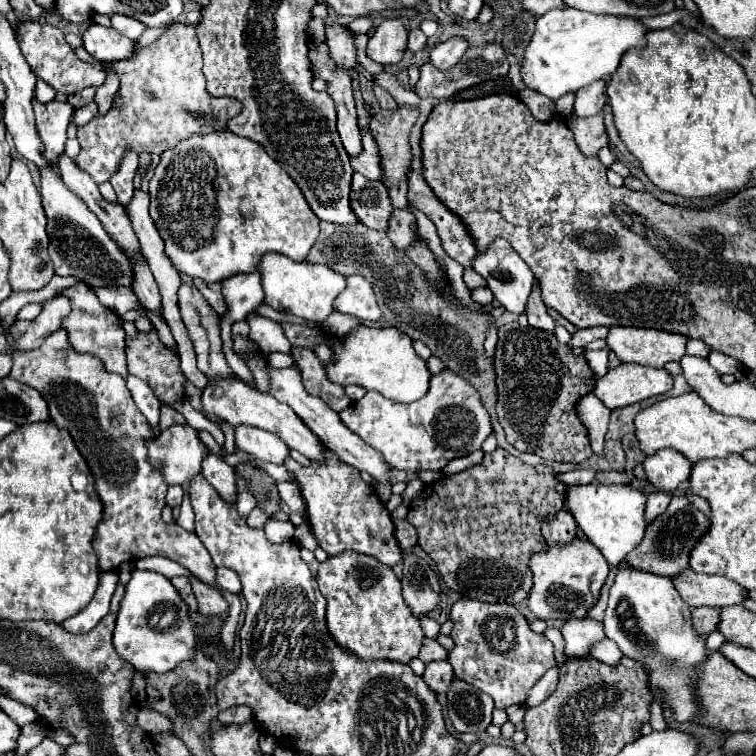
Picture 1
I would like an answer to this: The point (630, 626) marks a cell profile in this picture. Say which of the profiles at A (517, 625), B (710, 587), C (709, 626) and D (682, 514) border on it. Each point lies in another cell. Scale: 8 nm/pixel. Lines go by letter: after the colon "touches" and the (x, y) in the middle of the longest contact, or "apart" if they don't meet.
A: apart
B: touches (679, 593)
C: touches (694, 627)
D: touches (645, 571)

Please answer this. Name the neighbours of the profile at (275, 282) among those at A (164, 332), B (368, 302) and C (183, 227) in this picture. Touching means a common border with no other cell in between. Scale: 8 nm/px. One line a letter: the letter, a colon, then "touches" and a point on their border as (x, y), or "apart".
A: apart
B: touches (339, 294)
C: touches (278, 253)

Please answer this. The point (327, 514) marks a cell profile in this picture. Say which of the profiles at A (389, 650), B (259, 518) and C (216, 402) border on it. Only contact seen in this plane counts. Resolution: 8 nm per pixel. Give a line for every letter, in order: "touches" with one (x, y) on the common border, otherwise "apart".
A: touches (365, 555)
B: apart
C: touches (324, 459)

